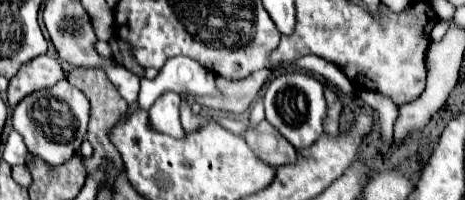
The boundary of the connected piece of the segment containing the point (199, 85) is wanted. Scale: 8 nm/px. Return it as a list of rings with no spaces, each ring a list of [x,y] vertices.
[[[171,57],[155,79],[141,79],[139,107],[149,109],[165,89],[179,95],[217,95],[215,75],[189,57]]]

